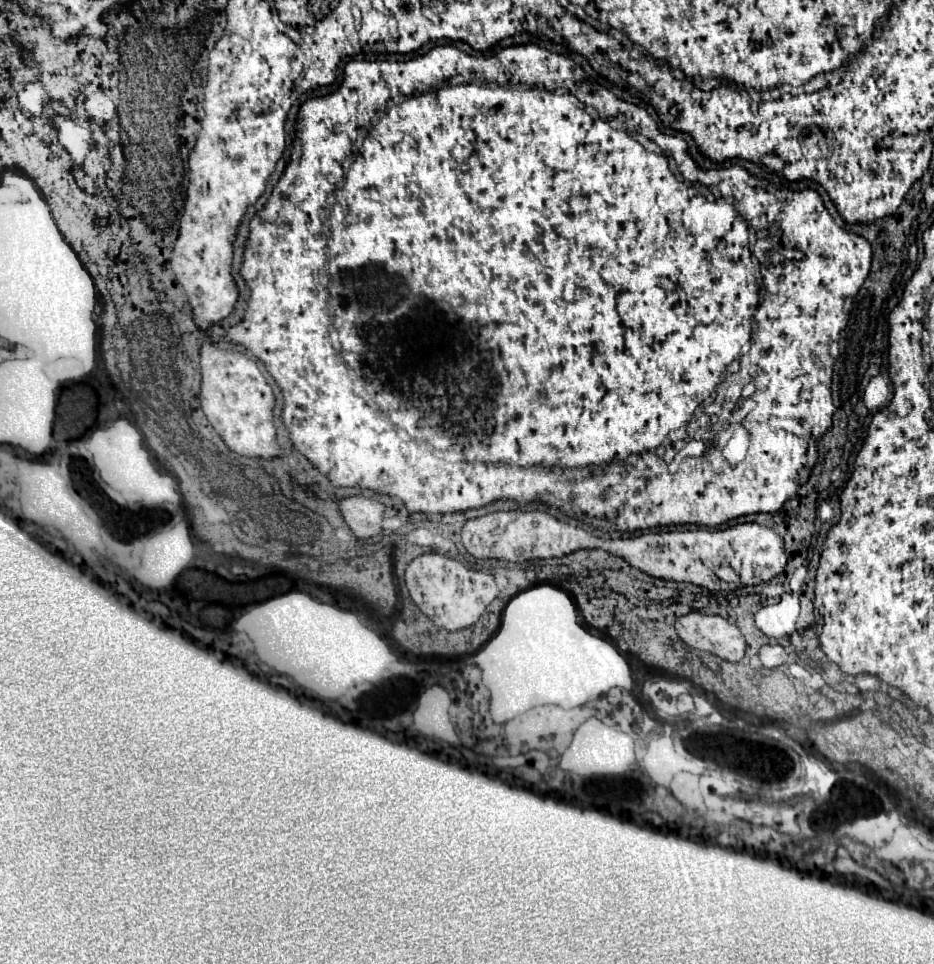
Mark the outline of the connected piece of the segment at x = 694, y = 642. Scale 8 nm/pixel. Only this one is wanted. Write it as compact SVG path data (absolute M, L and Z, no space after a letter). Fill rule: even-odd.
M690 612L676 620L676 632L684 644L728 662L742 662L746 656L746 640L742 632L722 616Z

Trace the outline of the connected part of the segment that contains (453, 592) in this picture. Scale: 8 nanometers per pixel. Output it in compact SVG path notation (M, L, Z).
M430 552L412 560L406 568L406 588L414 604L440 628L448 632L468 628L478 622L488 604L498 596L498 584L492 574L470 570L446 554Z

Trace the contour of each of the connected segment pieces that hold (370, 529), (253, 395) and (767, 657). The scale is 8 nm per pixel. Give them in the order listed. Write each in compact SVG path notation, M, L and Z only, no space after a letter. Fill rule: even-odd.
M348 496L336 500L344 522L350 526L356 538L372 538L382 532L382 520L386 504L366 498L366 496Z
M212 338L202 344L200 350L200 368L202 368L202 390L200 390L200 406L210 420L212 428L222 436L224 444L248 458L274 460L282 456L282 448L276 442L274 428L274 392L266 382L254 360L248 360L244 354L236 350L220 350Z
M766 644L766 646L762 646L760 652L758 652L758 656L760 656L760 660L762 660L762 664L766 668L784 666L786 660L788 660L788 654L786 654L786 650L780 644L774 644L774 646Z

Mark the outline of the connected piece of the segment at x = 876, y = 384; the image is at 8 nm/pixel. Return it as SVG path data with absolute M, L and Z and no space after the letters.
M877 375L866 386L863 402L868 410L880 410L889 402L889 385L882 375Z

